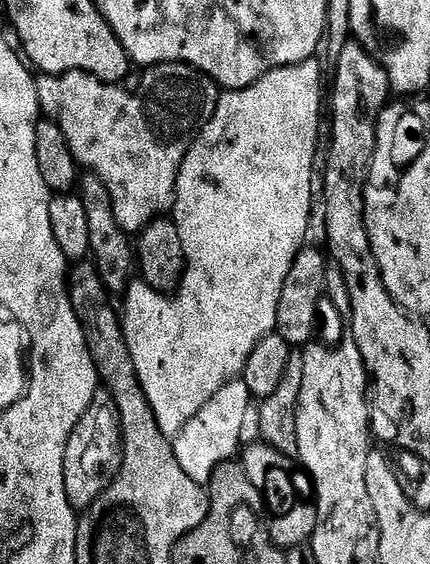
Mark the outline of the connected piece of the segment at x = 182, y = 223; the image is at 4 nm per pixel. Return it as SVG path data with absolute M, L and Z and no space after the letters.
M313 58L295 64L289 68L276 68L273 72L266 73L258 82L254 82L248 88L239 90L228 90L221 95L219 102L216 104L214 114L208 119L208 123L196 133L196 138L193 140L190 150L186 154L186 158L180 167L178 174L178 182L176 183L176 202L174 205L174 223L178 234L182 238L182 250L184 251L184 275L180 277L180 283L174 294L164 294L159 298L157 293L149 290L147 287L133 287L131 290L123 293L124 308L122 307L122 323L124 325L124 337L126 338L126 346L130 350L130 358L134 362L134 370L138 374L138 382L142 386L142 390L146 394L146 398L150 402L150 410L154 410L154 418L158 422L158 430L162 430L162 434L169 438L174 438L181 430L193 420L199 412L206 406L214 394L218 394L218 390L222 390L224 386L231 383L232 380L239 380L244 375L244 367L250 358L250 354L254 354L254 348L267 336L273 335L276 331L276 319L278 318L278 298L282 298L282 286L286 286L286 274L290 274L290 266L294 266L294 258L300 253L300 249L305 247L308 236L308 223L312 220L312 167L316 164L316 142L320 138L320 103L325 103L326 92L320 89L320 64L319 59Z

